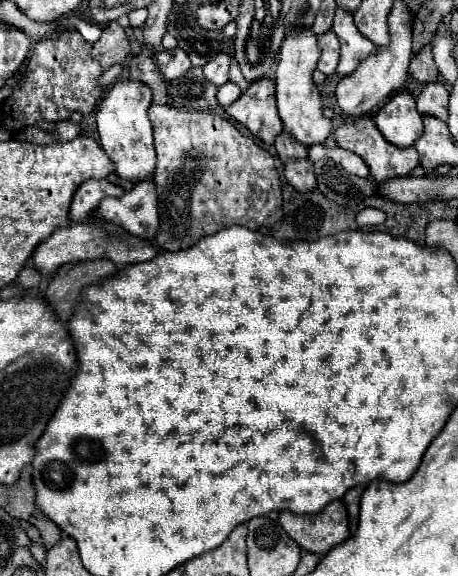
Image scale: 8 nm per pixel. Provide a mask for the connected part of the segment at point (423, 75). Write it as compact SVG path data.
M425 47L423 51L419 51L411 59L409 75L415 77L421 83L431 83L431 81L437 81L439 79L439 71L437 71L437 65L433 61L433 53L431 53L429 47Z

